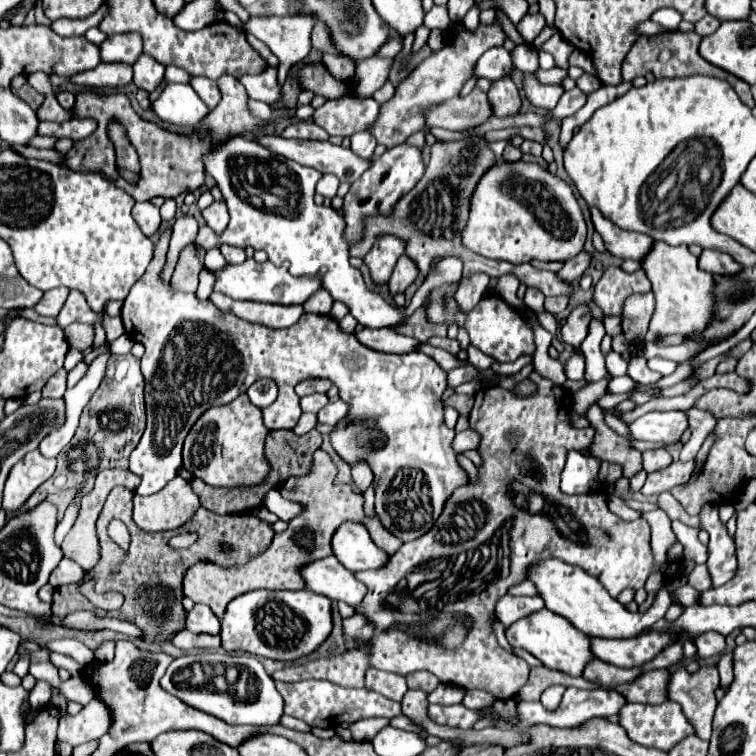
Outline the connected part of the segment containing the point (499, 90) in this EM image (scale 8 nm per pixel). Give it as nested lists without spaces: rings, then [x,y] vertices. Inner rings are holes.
[[[509,76],[493,82],[491,90],[489,90],[489,102],[491,102],[491,110],[497,118],[505,118],[505,116],[515,116],[521,110],[521,96],[517,86],[511,82]]]

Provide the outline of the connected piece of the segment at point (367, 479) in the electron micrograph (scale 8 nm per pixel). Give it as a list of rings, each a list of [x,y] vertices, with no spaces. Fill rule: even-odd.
[[[357,464],[355,468],[351,468],[351,474],[353,474],[353,484],[359,488],[359,492],[363,494],[369,486],[371,486],[371,468],[367,468],[367,464]]]

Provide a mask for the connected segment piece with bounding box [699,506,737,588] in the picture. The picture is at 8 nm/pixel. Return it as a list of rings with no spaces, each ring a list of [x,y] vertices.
[[[707,506],[701,512],[701,524],[709,532],[709,560],[707,568],[713,578],[713,586],[723,586],[737,574],[737,556],[735,556],[735,542],[727,534],[725,524],[717,516],[719,506]]]

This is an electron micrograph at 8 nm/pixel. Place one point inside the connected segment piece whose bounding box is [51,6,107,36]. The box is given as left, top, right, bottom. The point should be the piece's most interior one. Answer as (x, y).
(65, 26)

